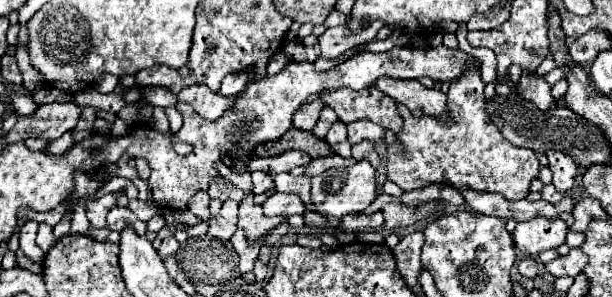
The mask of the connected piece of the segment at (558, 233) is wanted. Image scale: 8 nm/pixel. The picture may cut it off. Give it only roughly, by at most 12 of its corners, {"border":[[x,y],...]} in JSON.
{"border":[[534,217],[514,229],[526,255],[560,247],[568,225],[556,217]]}

